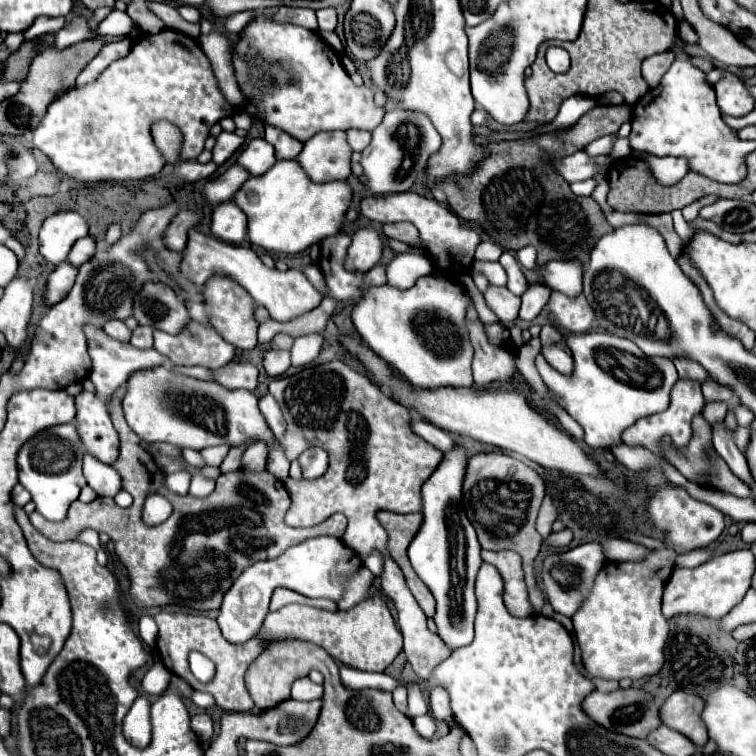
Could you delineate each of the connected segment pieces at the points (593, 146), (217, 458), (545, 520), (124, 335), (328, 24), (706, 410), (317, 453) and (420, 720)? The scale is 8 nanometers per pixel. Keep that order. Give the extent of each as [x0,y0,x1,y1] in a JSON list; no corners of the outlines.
[[585,135,617,155],[201,445,229,467],[537,489,557,537],[103,319,131,341],[317,9,337,31],[703,401,727,425],[299,447,327,479],[413,713,437,739]]

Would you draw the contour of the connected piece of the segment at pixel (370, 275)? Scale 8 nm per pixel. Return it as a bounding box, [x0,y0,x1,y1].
[365,265,387,285]

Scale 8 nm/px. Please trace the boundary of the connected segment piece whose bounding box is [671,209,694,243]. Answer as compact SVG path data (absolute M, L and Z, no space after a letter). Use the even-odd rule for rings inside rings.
M681 210L672 211L671 215L676 233L685 243L688 243L693 236L693 229L690 227L689 223L685 221Z

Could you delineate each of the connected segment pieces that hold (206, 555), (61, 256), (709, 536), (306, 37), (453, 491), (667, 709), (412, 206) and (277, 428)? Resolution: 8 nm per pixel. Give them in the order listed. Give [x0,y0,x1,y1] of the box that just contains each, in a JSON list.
[[29,385,347,611],[39,211,89,265],[647,485,725,553],[233,13,385,141],[409,445,483,649],[661,691,709,747],[360,191,477,269],[259,393,287,439]]

